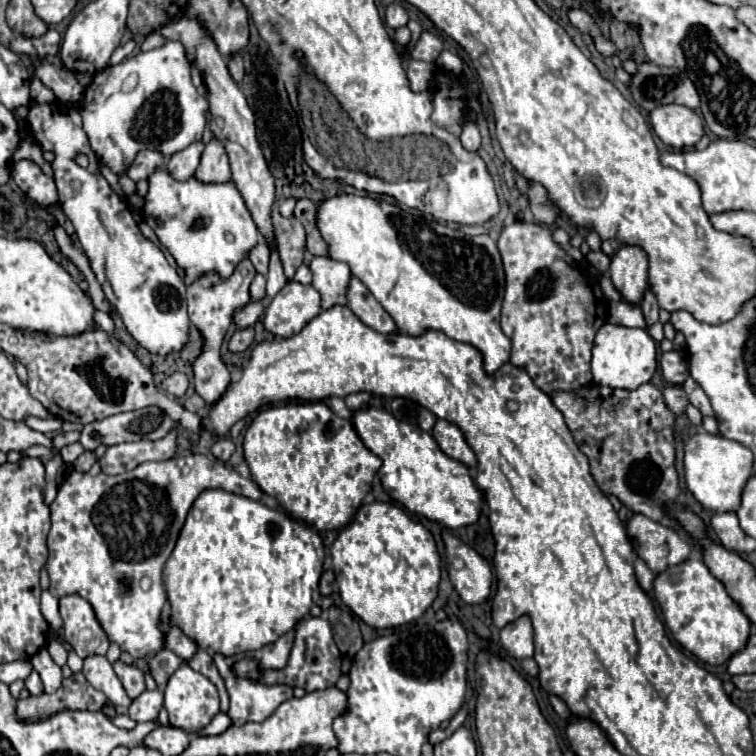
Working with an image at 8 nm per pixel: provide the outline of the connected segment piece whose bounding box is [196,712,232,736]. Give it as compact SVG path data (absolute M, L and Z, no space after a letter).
M220 712L220 714L216 714L216 716L212 718L212 722L210 722L208 726L204 726L202 730L198 730L196 736L218 736L218 734L226 732L230 724L232 724L232 722L230 722L228 714L222 714L222 712Z

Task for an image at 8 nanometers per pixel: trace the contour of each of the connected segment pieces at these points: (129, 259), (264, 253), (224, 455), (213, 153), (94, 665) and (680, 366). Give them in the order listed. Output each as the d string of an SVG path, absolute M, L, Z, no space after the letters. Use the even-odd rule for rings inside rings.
M50 102L32 106L26 120L34 132L34 140L54 154L52 168L60 206L70 218L106 298L124 320L128 332L152 354L166 356L170 352L180 352L188 342L190 332L184 280L168 264L160 248L140 232L128 204L112 192L106 178L100 174L100 162L88 144L86 132L82 130L80 112L62 102ZM80 152L88 156L86 168L74 162Z
M262 238L262 240L254 246L254 250L250 252L250 262L254 264L254 268L256 268L256 272L258 272L258 274L268 274L270 248L268 248L268 244L266 244L266 240L264 240L264 238Z
M220 440L212 446L212 454L218 458L218 460L228 460L234 452L234 442L232 440Z
M212 138L206 144L194 178L198 178L200 182L206 182L206 184L222 184L222 182L230 180L228 156L226 156L226 150L220 140Z
M104 656L86 658L82 672L84 672L86 680L94 688L102 690L114 706L130 706L130 698L128 698L122 682L118 680L118 676L112 670L112 664Z
M664 352L660 358L662 374L668 384L682 384L688 378L688 362L682 352Z

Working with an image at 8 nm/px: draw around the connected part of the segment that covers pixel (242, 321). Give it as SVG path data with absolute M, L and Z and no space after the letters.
M262 300L258 302L250 302L246 304L244 308L240 308L236 314L234 314L234 322L238 328L248 328L248 326L254 326L258 322L258 318L262 316L264 312L264 304Z

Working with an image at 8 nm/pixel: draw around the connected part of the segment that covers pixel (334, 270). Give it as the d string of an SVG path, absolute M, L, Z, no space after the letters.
M314 256L310 262L312 286L322 296L322 310L334 304L346 304L346 288L350 280L350 268L344 262L332 260L330 256Z

